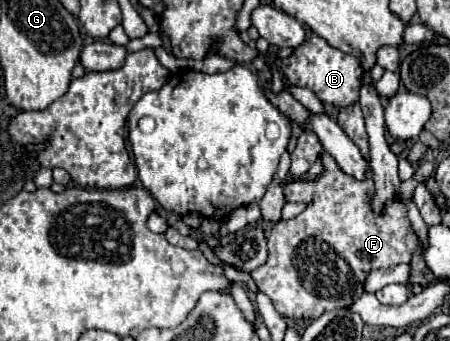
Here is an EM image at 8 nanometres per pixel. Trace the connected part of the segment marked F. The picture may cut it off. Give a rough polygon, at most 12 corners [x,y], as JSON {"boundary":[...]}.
{"boundary":[[322,154],[308,208],[274,224],[250,272],[278,314],[346,308],[374,268],[408,264],[402,202]]}

